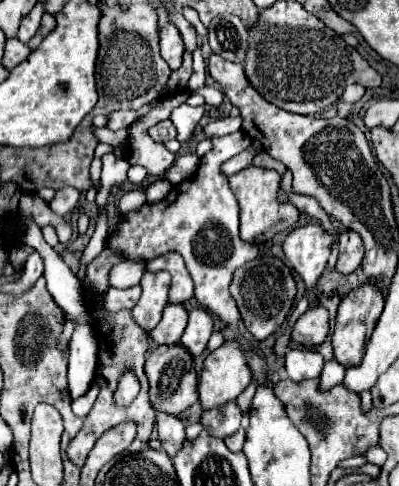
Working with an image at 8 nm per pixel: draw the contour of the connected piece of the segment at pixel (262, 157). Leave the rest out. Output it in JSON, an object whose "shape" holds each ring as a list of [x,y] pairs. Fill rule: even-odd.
{"shape":[[[261,151],[254,155],[253,162],[254,165],[274,169],[280,176],[286,171],[286,166],[282,162],[273,159],[268,153]]]}

